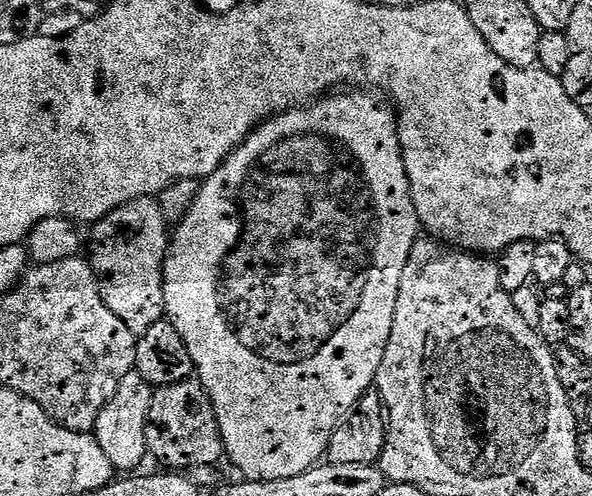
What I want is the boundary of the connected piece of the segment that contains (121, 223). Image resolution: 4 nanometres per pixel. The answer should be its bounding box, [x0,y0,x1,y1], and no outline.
[87,197,171,335]

